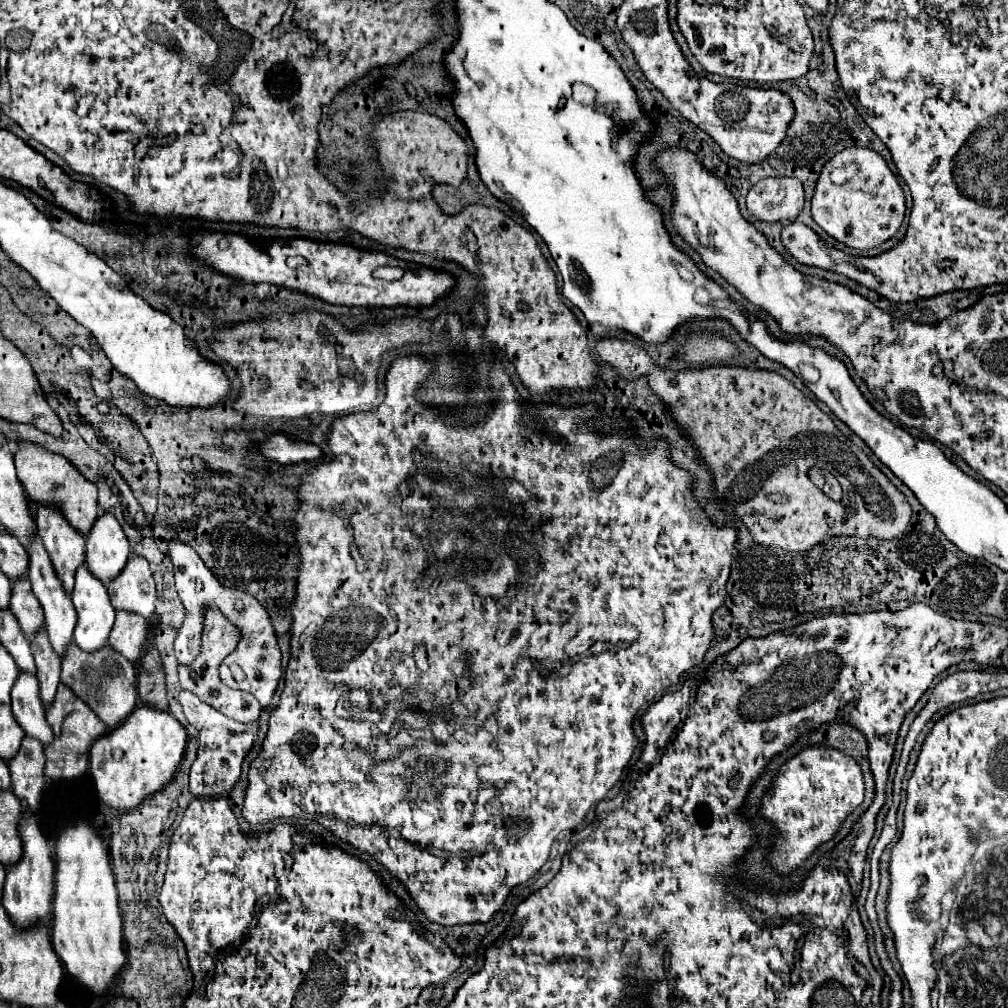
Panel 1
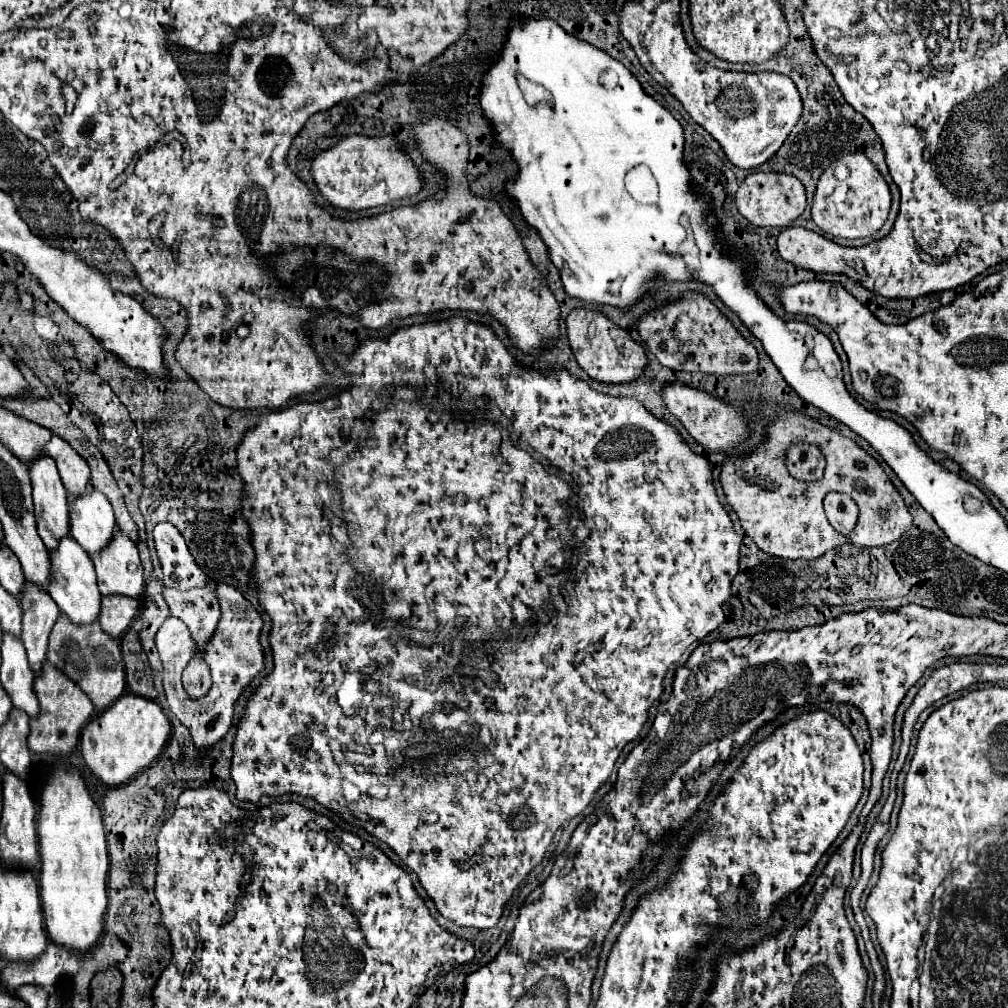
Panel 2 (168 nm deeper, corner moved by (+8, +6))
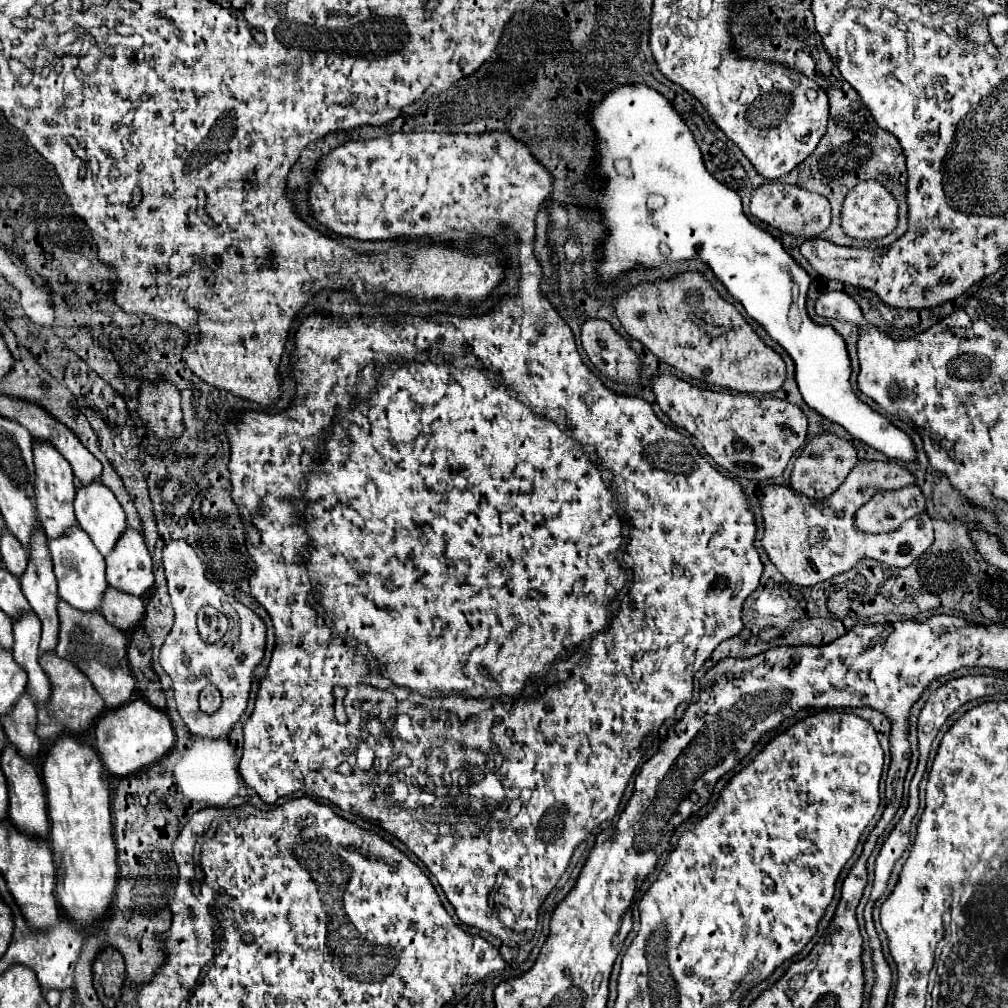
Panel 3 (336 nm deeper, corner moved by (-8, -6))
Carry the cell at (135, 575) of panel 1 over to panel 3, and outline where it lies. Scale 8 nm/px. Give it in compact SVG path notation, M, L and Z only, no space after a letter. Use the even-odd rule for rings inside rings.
M128 527L116 541L114 551L106 557L106 579L118 591L144 597L154 585L152 559L144 545L142 533Z

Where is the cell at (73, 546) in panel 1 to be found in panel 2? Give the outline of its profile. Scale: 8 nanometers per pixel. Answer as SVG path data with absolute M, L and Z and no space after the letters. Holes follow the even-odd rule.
M50 457L38 459L30 467L30 479L38 535L48 549L56 549L70 527L68 499L56 463Z

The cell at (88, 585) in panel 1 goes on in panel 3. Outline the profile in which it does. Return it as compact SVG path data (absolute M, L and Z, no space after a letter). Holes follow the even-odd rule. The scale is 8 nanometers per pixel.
M74 525L64 537L48 539L48 549L54 563L54 575L58 581L58 595L80 611L98 609L102 595L108 587L108 581L104 575L106 565L104 565L104 557L100 555L100 551L96 551L88 535L84 535L84 531L80 531L80 527Z

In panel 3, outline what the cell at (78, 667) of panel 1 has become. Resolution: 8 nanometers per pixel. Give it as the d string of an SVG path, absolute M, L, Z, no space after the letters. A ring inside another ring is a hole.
M58 601L60 631L56 653L72 661L96 687L108 709L116 709L130 701L134 693L134 677L130 673L130 663L126 657L126 635L110 625L100 611L76 611L70 603Z

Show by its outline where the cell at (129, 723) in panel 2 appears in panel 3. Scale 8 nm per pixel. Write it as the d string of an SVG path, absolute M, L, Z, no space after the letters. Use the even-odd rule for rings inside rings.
M134 699L118 709L110 709L96 721L96 745L104 767L118 775L128 777L140 769L160 761L174 747L174 731L168 715L144 699Z

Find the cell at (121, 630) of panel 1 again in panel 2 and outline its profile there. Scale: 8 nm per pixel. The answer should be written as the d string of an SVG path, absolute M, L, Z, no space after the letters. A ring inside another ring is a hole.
M108 595L102 597L102 613L100 613L100 625L102 631L112 635L114 639L120 639L128 625L134 621L134 617L140 611L140 601L124 595Z

